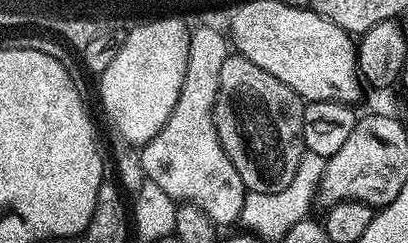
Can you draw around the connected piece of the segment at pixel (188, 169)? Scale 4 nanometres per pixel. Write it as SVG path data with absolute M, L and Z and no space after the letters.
M204 25L193 28L191 34L186 79L178 103L162 131L139 150L140 162L145 178L158 183L172 201L197 205L217 226L235 226L242 215L246 190L218 139L215 119L222 63L230 56L228 38Z

